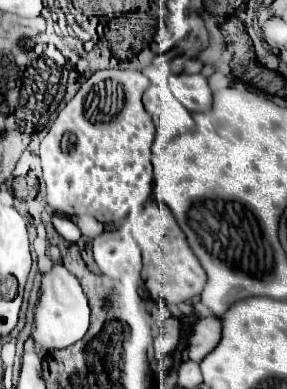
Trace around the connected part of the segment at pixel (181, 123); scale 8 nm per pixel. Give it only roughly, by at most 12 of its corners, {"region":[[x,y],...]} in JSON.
{"region":[[149,86],[145,110],[157,140],[191,130],[193,118],[167,86]]}

